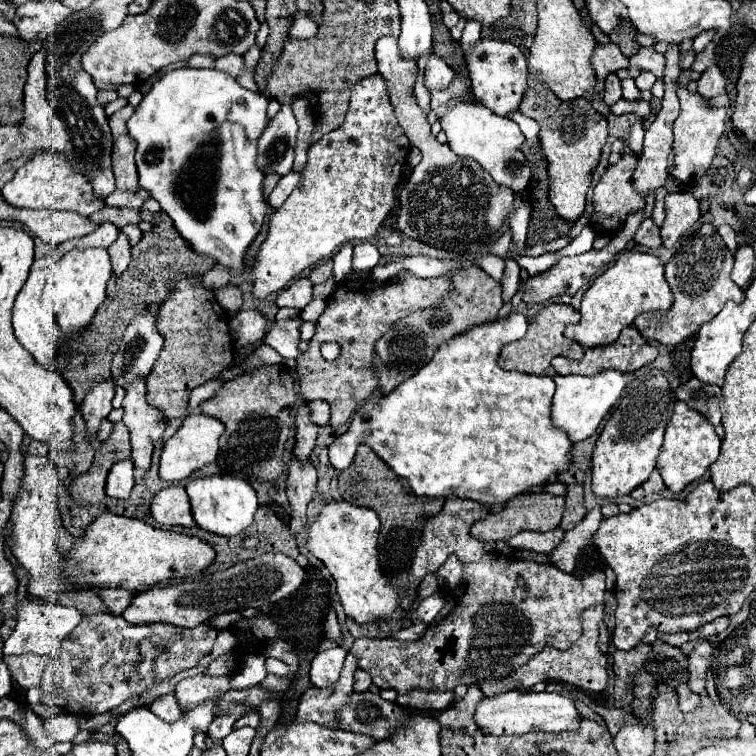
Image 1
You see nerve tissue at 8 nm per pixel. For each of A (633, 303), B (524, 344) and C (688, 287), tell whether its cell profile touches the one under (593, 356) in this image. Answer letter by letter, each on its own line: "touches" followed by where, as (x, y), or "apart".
A: touches (610, 342)
B: touches (567, 358)
C: touches (639, 331)

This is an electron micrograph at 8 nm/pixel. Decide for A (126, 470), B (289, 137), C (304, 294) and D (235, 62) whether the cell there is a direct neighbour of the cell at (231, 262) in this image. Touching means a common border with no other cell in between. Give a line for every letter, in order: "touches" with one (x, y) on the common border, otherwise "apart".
A: apart
B: touches (256, 151)
C: apart
D: touches (224, 72)

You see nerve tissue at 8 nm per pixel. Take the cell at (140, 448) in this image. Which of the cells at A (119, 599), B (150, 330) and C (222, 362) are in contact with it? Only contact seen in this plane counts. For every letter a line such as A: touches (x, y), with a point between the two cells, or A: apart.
A: apart
B: touches (133, 379)
C: touches (151, 405)

